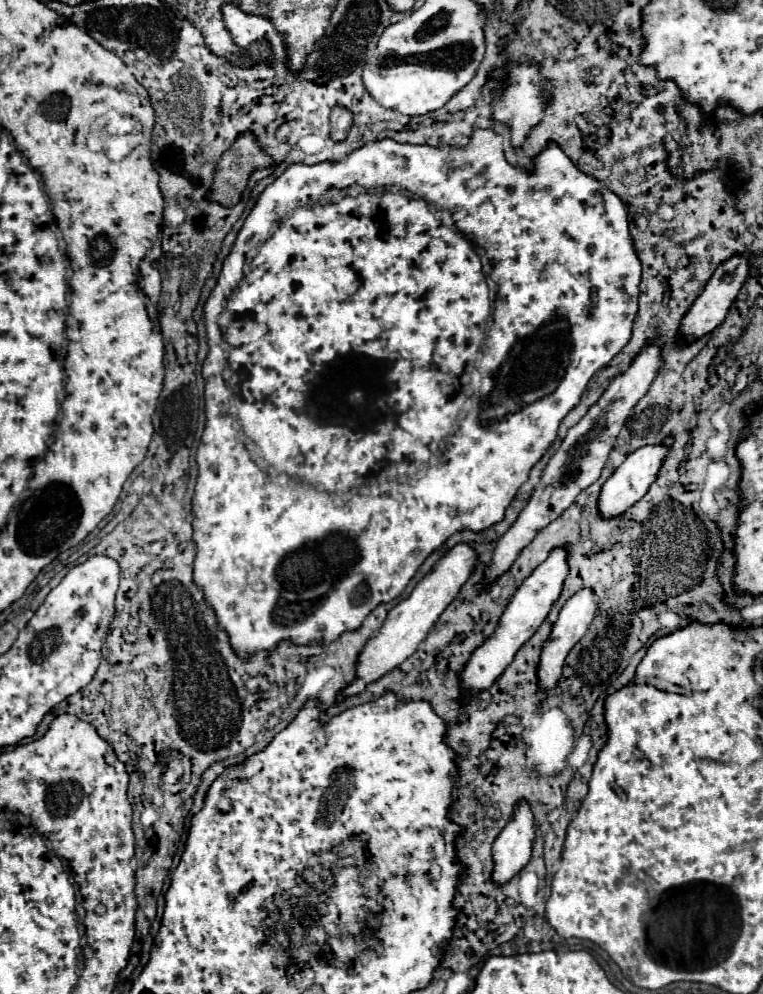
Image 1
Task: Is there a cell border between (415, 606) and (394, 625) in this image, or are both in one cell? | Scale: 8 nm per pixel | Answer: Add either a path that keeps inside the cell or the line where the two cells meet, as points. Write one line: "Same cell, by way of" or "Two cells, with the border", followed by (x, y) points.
Same cell, by way of (408, 612)

